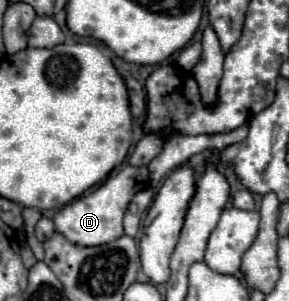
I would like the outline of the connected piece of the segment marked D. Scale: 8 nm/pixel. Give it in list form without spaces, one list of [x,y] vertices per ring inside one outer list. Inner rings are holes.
[[[134,166],[122,168],[116,176],[110,176],[108,180],[104,180],[90,194],[60,208],[54,216],[56,232],[60,232],[68,242],[72,242],[76,246],[102,246],[102,244],[118,240],[124,234],[122,218],[124,218],[126,206],[130,204],[132,196],[140,190],[138,182],[140,182],[138,168],[134,168]]]

